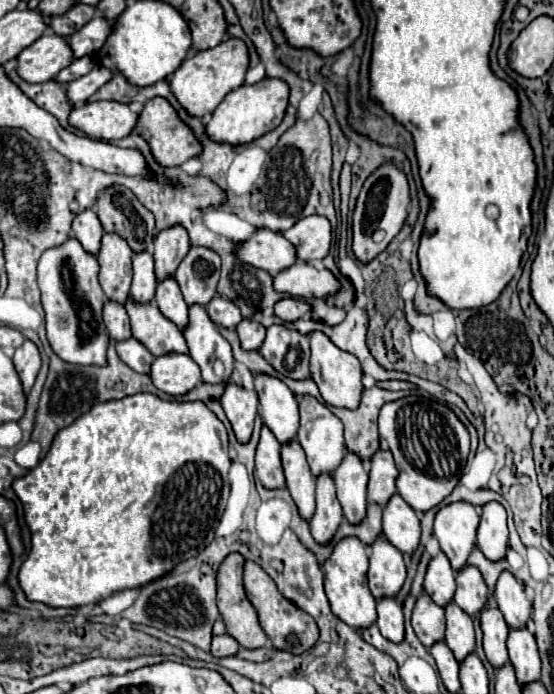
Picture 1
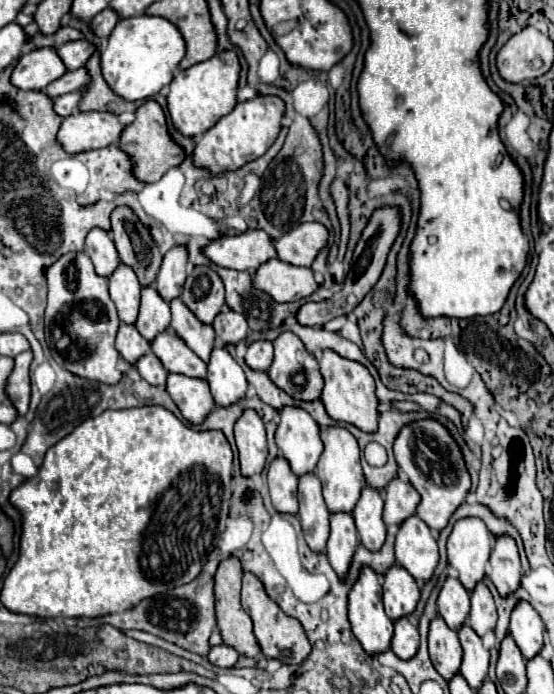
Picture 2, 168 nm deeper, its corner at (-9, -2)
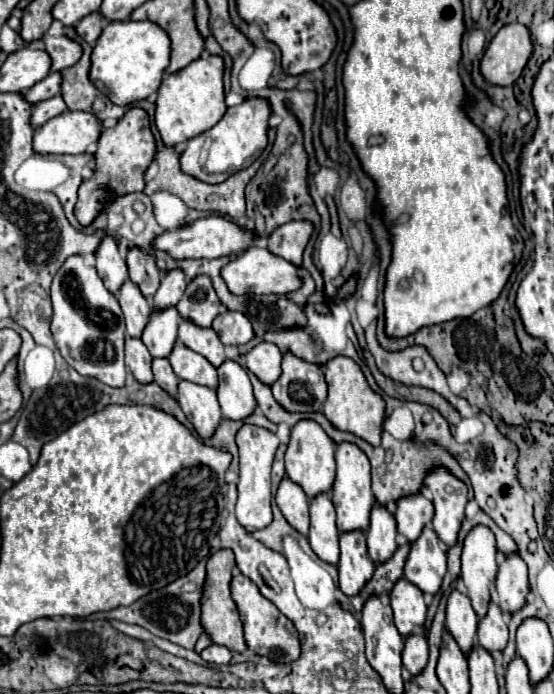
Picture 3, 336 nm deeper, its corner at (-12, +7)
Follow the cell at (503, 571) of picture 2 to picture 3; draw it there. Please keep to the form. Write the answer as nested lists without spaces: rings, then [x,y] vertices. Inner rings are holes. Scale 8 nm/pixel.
[[[508,554],[500,564],[496,576],[496,592],[498,606],[504,614],[514,614],[526,604],[528,568],[522,558],[516,558],[516,554]]]

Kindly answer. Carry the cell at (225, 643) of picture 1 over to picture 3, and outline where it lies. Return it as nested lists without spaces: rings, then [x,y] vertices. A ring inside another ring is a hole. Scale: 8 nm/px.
[[[210,644],[208,648],[204,648],[200,652],[202,660],[208,662],[208,664],[214,664],[214,666],[226,666],[232,658],[232,652],[226,648],[226,646],[216,646],[216,644]]]

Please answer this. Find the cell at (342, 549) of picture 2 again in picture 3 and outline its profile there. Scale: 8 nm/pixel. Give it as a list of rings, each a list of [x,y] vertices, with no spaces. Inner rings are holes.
[[[356,530],[352,534],[340,534],[340,590],[346,596],[358,596],[366,582],[374,576],[374,564],[366,552],[366,536]]]

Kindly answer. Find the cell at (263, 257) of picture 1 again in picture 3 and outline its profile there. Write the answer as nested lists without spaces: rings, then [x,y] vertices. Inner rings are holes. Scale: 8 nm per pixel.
[[[206,216],[198,218],[190,224],[184,224],[176,230],[166,230],[160,236],[152,240],[154,250],[162,250],[170,254],[174,260],[184,260],[184,258],[220,258],[220,256],[230,256],[230,254],[240,254],[240,250],[246,250],[254,240],[254,234],[246,228],[240,228],[232,220],[226,220],[222,216]]]

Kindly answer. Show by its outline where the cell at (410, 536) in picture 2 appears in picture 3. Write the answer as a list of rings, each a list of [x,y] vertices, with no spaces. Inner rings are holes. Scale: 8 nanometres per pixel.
[[[432,526],[420,534],[410,546],[410,556],[404,566],[404,578],[420,588],[424,594],[436,594],[446,574],[446,550],[436,538]]]

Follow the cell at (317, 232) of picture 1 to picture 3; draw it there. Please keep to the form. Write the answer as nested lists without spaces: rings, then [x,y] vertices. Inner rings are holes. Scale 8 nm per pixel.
[[[288,222],[280,226],[280,230],[274,230],[268,238],[268,250],[274,256],[280,256],[288,260],[294,266],[302,264],[302,252],[312,236],[312,224],[310,222]]]

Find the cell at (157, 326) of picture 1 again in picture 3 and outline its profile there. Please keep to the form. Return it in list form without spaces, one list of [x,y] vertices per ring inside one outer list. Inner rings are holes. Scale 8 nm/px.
[[[180,342],[176,344],[176,350],[172,350],[168,360],[180,380],[188,380],[188,382],[208,386],[208,388],[218,386],[216,368],[204,356],[188,350],[186,346],[180,346]]]

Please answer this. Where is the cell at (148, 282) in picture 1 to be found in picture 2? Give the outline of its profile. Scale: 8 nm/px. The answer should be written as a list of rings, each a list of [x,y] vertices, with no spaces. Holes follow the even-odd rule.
[[[147,285],[141,289],[141,309],[139,317],[135,321],[137,329],[147,341],[153,341],[153,337],[169,327],[171,311],[169,303],[157,293],[153,285]]]

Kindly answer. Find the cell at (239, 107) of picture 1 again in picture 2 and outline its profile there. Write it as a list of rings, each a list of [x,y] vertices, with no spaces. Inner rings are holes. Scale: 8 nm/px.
[[[257,95],[251,101],[237,103],[237,107],[221,117],[205,135],[195,137],[195,163],[213,173],[233,171],[257,157],[261,157],[277,139],[281,131],[281,119],[285,115],[285,103],[277,95]]]

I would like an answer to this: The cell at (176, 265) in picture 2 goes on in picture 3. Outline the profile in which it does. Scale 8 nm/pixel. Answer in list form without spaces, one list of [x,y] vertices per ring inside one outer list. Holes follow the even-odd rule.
[[[172,270],[166,276],[162,276],[160,288],[152,300],[152,308],[156,312],[162,312],[170,306],[176,306],[176,302],[182,298],[186,290],[186,278],[184,274],[180,274],[180,270]]]

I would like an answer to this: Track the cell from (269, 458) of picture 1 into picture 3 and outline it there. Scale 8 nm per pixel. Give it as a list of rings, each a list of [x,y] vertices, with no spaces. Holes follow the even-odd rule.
[[[284,478],[276,492],[276,504],[282,510],[288,524],[296,532],[306,536],[308,526],[310,526],[310,514],[308,514],[310,500],[304,494],[304,490],[300,490],[300,486],[296,486],[294,482],[288,482],[288,478]]]

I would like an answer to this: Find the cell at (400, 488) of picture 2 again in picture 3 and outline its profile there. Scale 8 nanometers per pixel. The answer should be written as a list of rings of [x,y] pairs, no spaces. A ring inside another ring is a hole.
[[[422,494],[408,496],[404,498],[404,502],[396,504],[398,532],[408,542],[414,542],[422,534],[424,526],[432,520],[432,516],[434,516],[434,506]]]

